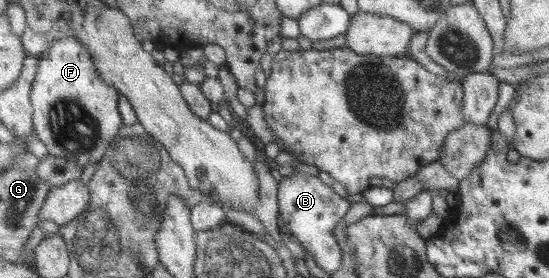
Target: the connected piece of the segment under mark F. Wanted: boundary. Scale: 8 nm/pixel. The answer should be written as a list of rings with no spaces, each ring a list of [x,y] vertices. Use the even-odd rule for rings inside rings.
[[[75,37],[52,40],[50,48],[41,53],[34,80],[35,135],[46,145],[49,154],[65,158],[85,167],[90,161],[99,163],[121,127],[118,98],[121,94],[107,87],[99,76],[90,49]]]

